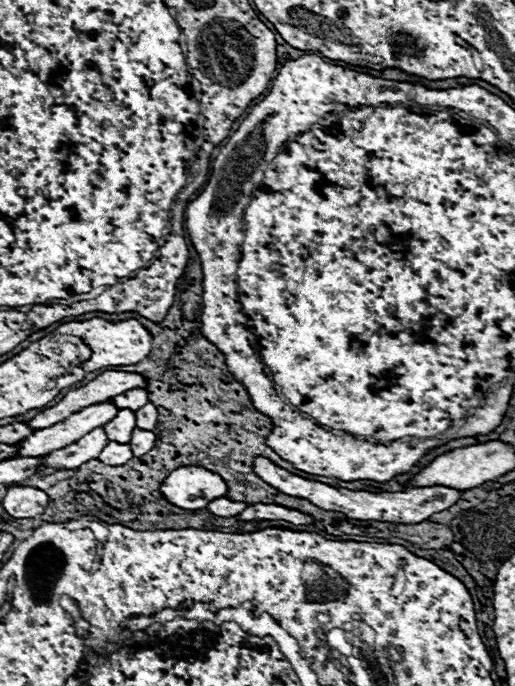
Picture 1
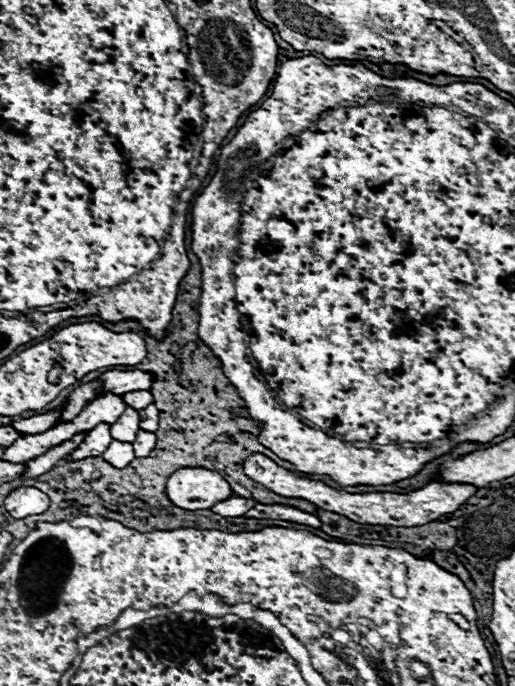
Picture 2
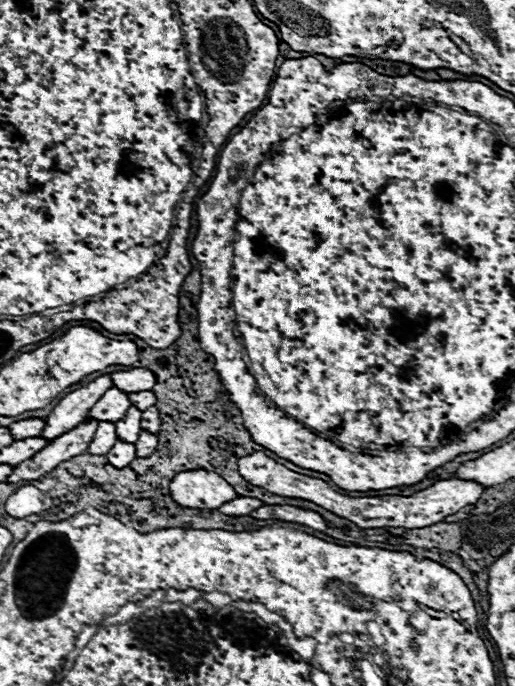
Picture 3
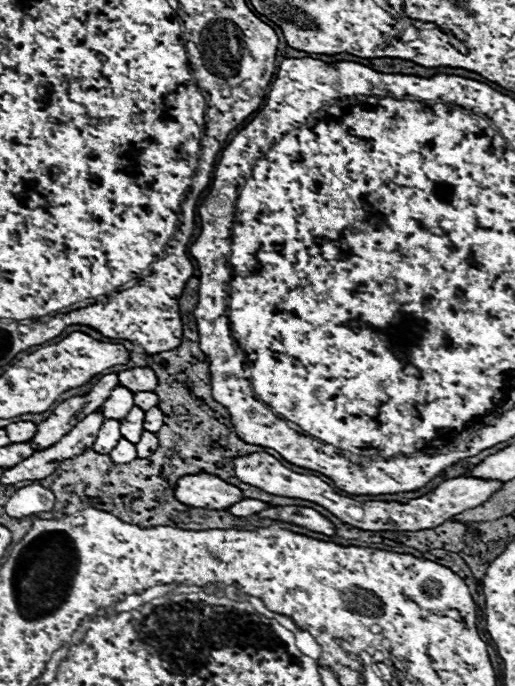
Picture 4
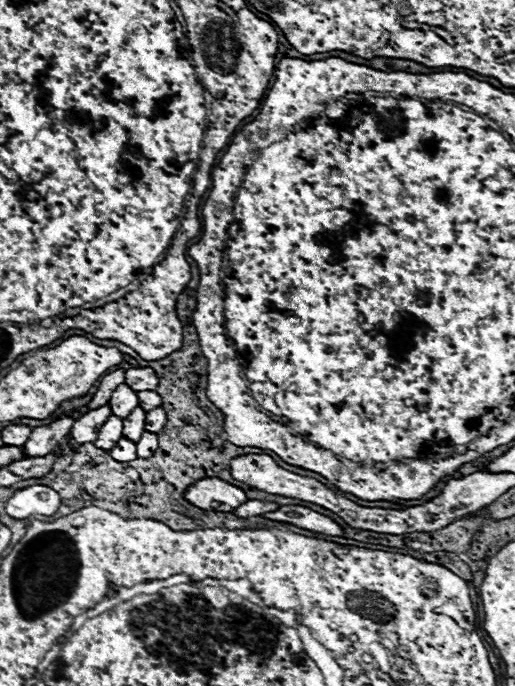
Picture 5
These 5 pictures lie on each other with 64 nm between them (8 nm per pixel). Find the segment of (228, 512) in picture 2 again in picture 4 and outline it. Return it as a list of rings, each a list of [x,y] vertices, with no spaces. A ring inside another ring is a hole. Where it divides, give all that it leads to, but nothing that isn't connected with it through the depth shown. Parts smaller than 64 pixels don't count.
[[[242,498],[240,502],[232,504],[232,506],[228,508],[228,512],[240,518],[240,516],[252,516],[252,514],[258,514],[260,510],[266,510],[266,508],[268,508],[268,504],[266,504],[266,502],[262,502],[262,500]]]

